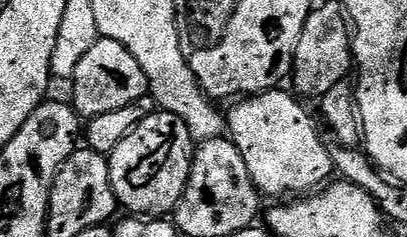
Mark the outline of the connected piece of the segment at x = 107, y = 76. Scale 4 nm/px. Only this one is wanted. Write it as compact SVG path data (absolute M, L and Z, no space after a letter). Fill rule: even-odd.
M99 38L91 50L83 56L79 66L75 66L75 74L71 78L73 84L73 97L71 103L77 110L77 115L82 118L92 118L101 114L111 114L113 110L123 110L123 106L131 106L137 103L139 98L143 98L149 92L147 74L143 74L143 66L135 62L135 58L121 45L114 40Z

